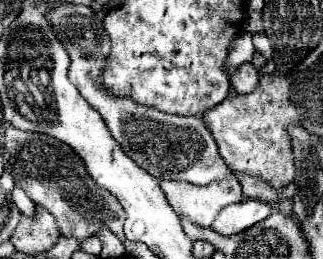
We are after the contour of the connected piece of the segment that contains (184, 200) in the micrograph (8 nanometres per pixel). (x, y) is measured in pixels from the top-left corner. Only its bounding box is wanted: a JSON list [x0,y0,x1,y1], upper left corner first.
[160,179,242,227]

